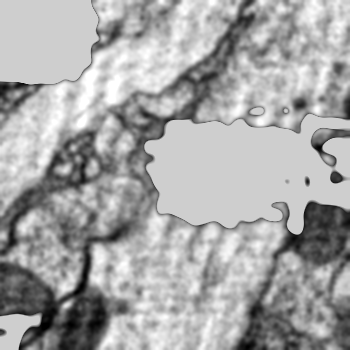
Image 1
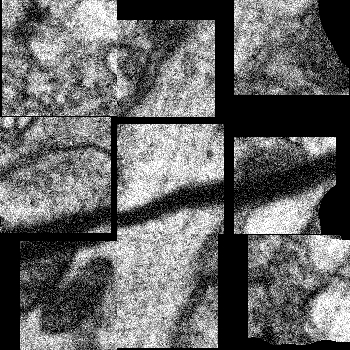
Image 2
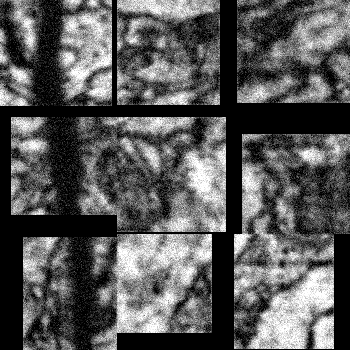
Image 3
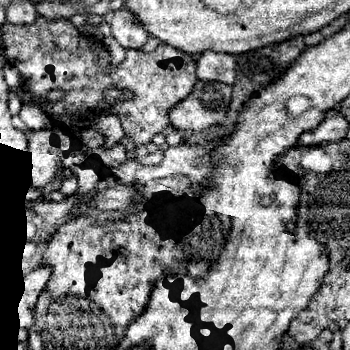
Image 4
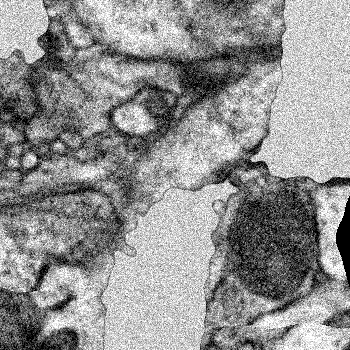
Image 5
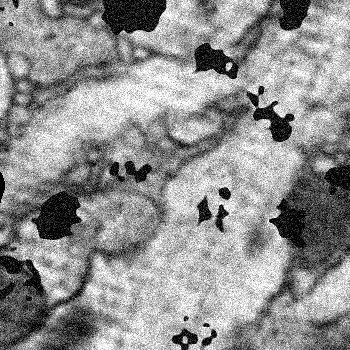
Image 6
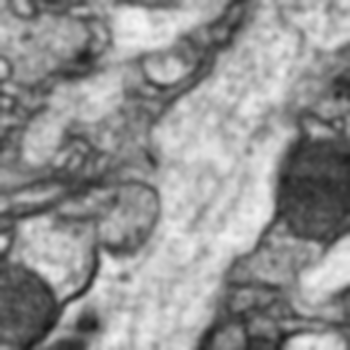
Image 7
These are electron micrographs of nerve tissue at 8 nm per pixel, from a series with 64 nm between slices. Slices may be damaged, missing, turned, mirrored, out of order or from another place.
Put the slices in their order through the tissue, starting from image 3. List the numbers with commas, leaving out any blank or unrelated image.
3, 4, 5, 2, 7, 6, 1

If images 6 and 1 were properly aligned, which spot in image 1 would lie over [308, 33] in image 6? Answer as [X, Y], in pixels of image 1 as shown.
[283, 32]

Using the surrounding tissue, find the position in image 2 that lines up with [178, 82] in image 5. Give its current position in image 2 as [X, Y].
[147, 36]

